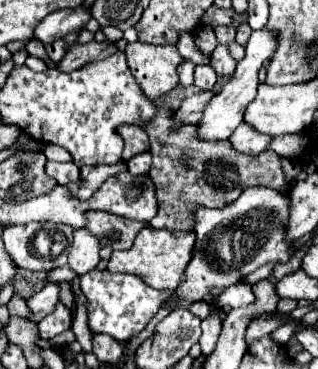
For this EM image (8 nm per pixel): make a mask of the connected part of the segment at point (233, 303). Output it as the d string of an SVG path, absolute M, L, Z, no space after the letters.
M239 282L239 284L233 284L229 288L223 290L223 294L219 294L217 298L211 296L210 301L217 300L219 306L231 306L231 308L241 308L241 306L249 306L255 302L255 294L253 294L253 288L251 284L247 282Z

